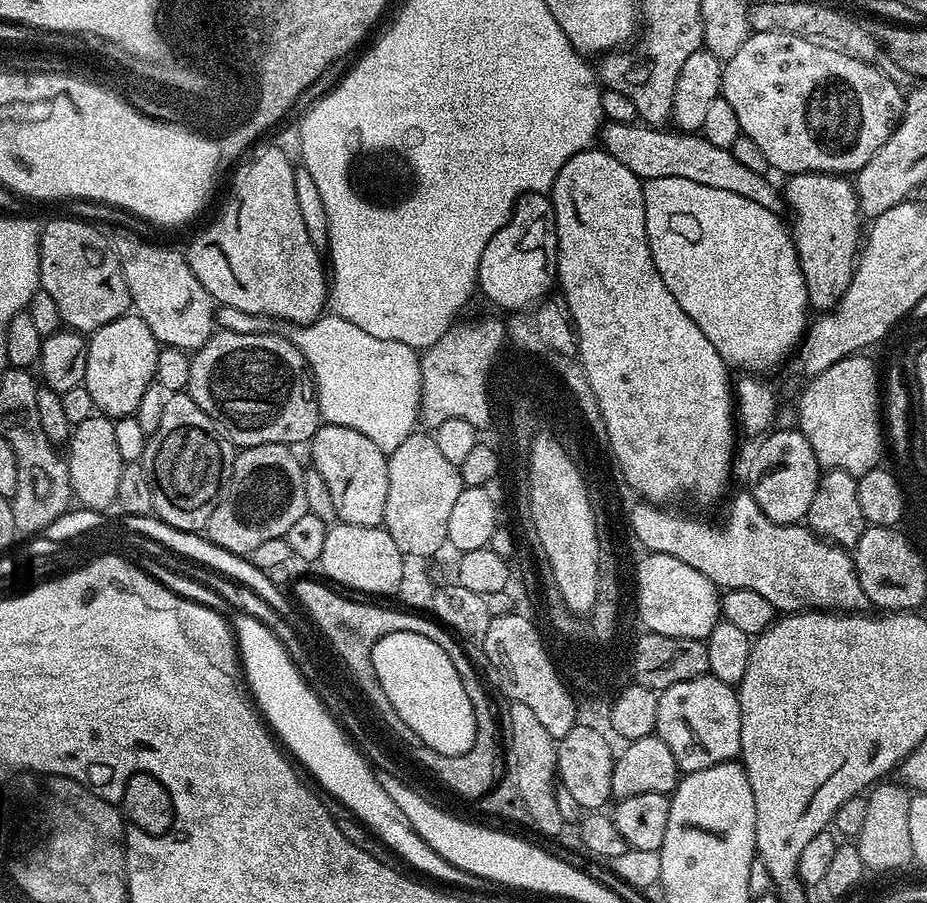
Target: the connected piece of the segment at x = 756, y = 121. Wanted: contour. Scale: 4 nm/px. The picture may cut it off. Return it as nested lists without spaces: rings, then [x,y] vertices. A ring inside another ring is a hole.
[[[752,32],[742,42],[742,47],[729,60],[723,61],[722,78],[720,79],[720,95],[734,109],[734,115],[738,117],[738,126],[746,138],[754,138],[754,143],[766,154],[766,162],[769,169],[784,172],[783,174],[795,174],[797,172],[831,172],[833,174],[855,174],[878,154],[878,150],[890,138],[895,131],[897,123],[903,113],[906,103],[902,95],[901,85],[896,84],[890,78],[886,78],[884,72],[878,71],[874,65],[862,62],[858,58],[847,56],[845,52],[839,52],[833,48],[815,40],[807,40],[798,34],[786,34],[785,32]]]

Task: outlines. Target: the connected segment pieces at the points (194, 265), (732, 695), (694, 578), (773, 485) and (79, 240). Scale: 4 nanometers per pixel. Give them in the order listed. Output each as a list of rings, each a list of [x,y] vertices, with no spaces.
[[[263,144],[231,173],[232,193],[220,217],[205,232],[193,238],[192,245],[186,248],[186,259],[198,282],[202,282],[217,305],[234,306],[238,310],[246,310],[246,314],[271,316],[276,322],[293,320],[291,323],[296,326],[312,324],[326,312],[326,301],[330,296],[326,268],[321,253],[310,242],[310,234],[306,234],[302,213],[298,210],[294,164],[288,161],[287,154],[278,145]]]
[[[711,674],[665,688],[658,696],[655,735],[666,742],[677,769],[684,774],[736,760],[742,742],[742,714],[737,689]]]
[[[648,552],[636,564],[636,608],[640,611],[640,620],[645,625],[647,631],[657,632],[658,634],[666,634],[674,638],[694,638],[695,640],[707,641],[708,636],[714,630],[714,626],[719,624],[721,617],[721,593],[718,591],[716,584],[710,578],[706,578],[706,574],[701,574],[698,570],[694,570],[694,566],[686,566],[686,562],[682,562],[682,558],[670,558],[670,554],[658,554],[657,552]]]
[[[795,427],[776,431],[769,431],[759,441],[761,444],[752,456],[746,488],[758,502],[758,510],[762,510],[770,522],[798,524],[807,517],[810,502],[814,502],[822,469],[818,458],[814,458],[814,450],[810,450],[810,442],[806,442],[800,431]]]
[[[59,219],[40,229],[40,288],[54,298],[61,321],[69,329],[91,334],[106,322],[129,315],[130,290],[115,247],[100,233],[101,229],[88,220]]]

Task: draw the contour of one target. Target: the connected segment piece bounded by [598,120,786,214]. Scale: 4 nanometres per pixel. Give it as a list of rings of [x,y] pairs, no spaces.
[[[610,120],[601,127],[598,140],[603,151],[618,158],[618,162],[622,162],[626,170],[639,176],[641,181],[690,178],[690,182],[702,182],[702,186],[714,186],[714,190],[730,190],[730,194],[742,194],[742,198],[750,198],[750,202],[758,202],[758,206],[766,206],[766,210],[771,212],[780,214],[785,211],[781,189],[775,188],[767,180],[769,177],[765,173],[742,166],[742,162],[734,158],[731,150],[710,146],[710,142],[706,142],[702,134],[664,131],[668,130],[660,126],[645,126],[640,122],[619,124]]]

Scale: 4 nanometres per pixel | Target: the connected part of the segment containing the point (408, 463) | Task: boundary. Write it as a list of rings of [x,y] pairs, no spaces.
[[[420,430],[413,431],[388,456],[388,489],[383,527],[404,556],[416,555],[430,558],[440,547],[448,544],[450,514],[454,502],[464,489],[457,464],[450,462],[438,451],[435,435],[423,436]]]

